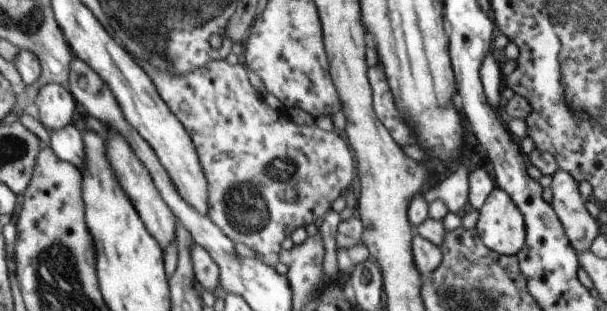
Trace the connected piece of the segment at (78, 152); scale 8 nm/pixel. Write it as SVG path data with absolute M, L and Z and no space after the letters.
M72 124L49 131L49 146L55 154L73 163L79 170L84 169L85 143L80 130Z

